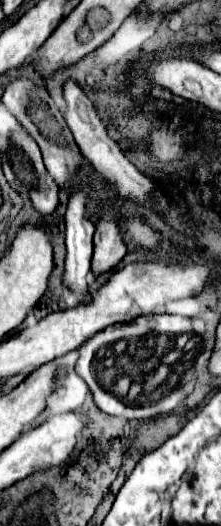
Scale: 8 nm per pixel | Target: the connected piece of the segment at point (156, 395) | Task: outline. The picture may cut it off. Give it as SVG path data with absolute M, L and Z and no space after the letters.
M138 316L128 324L112 324L82 344L76 372L86 380L102 412L126 420L150 420L172 412L184 400L182 386L190 380L200 352L202 338L192 332L190 318Z

